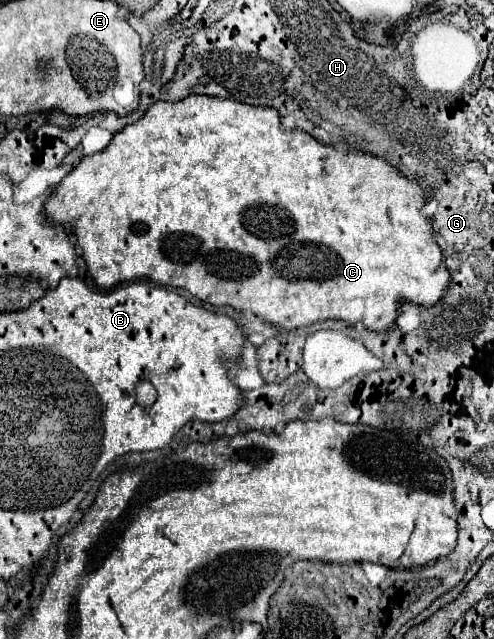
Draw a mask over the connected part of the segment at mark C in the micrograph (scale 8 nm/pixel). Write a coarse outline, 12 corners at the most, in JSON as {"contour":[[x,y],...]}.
{"contour":[[158,101],[46,201],[96,285],[386,331],[424,191],[272,107]]}

